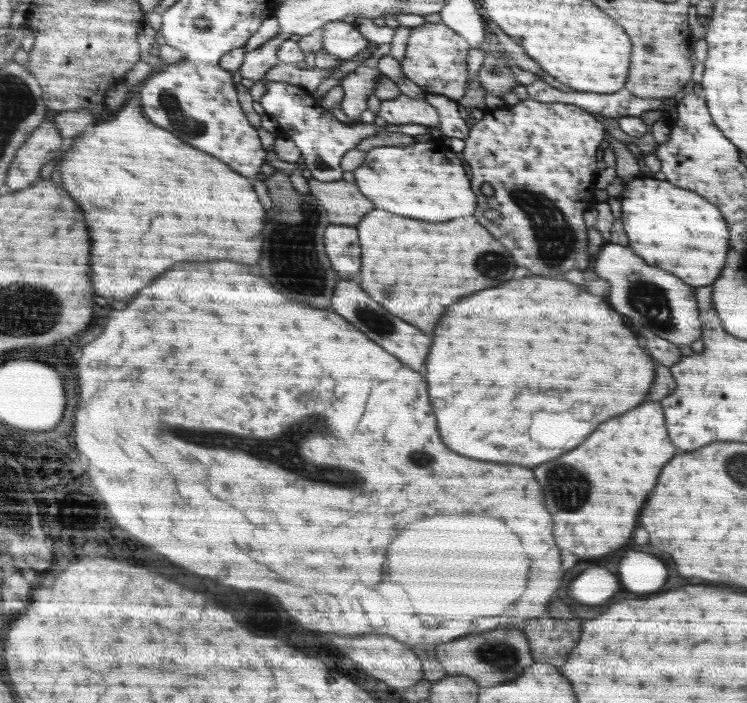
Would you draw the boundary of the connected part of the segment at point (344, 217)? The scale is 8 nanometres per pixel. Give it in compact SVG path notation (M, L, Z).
M316 179L308 180L309 192L314 195L325 208L332 224L356 226L374 204L367 195L351 183L350 180L320 182Z

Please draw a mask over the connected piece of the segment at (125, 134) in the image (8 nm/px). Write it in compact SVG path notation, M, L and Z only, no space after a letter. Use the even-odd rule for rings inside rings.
M140 81L130 90L131 98L125 103L126 106L117 110L116 118L110 122L98 124L92 134L84 134L72 150L66 154L62 166L64 172L64 186L66 190L80 202L88 216L88 228L92 230L92 284L96 286L98 296L114 298L114 300L130 300L134 298L142 288L146 288L150 282L154 282L152 276L160 276L174 268L174 262L206 262L206 260L232 260L232 262L244 262L244 264L256 264L260 260L260 248L262 248L262 236L260 232L264 230L264 218L266 210L260 204L252 184L248 182L248 177L240 174L222 162L219 158L214 158L211 153L205 153L196 147L184 144L183 140L178 140L170 132L162 130L160 126L152 124L146 120L146 115L140 104L140 93L143 81Z

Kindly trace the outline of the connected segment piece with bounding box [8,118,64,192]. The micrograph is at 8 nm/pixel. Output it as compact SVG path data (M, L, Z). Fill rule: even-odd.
M48 118L26 141L12 163L10 178L8 178L10 190L16 192L34 186L44 166L54 158L58 158L62 146L64 146L64 138L60 134L57 120Z

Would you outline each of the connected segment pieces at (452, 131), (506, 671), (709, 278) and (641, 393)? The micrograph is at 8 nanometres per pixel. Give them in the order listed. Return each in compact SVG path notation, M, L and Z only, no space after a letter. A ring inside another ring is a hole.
M425 94L424 98L437 110L438 128L444 137L460 138L460 140L466 140L469 137L469 128L464 119L460 117L458 103L439 94Z
M500 628L492 632L480 632L472 636L464 636L446 644L436 645L436 659L442 664L450 676L466 676L475 679L480 687L496 686L500 683L516 680L524 672L526 666L532 664L530 644L520 628Z
M653 176L635 177L636 186L624 187L619 198L622 204L622 222L628 234L628 244L646 264L658 266L684 278L690 286L711 285L724 268L728 252L728 226L715 203L704 200L696 192L661 181Z
M532 276L462 298L460 302L456 302L456 306L448 308L448 314L444 314L444 318L440 318L440 326L436 326L434 338L436 346L432 346L432 354L428 354L426 374L428 390L432 390L432 406L436 406L436 418L440 418L440 436L444 438L444 442L448 442L450 450L476 460L520 464L528 468L544 464L576 448L604 420L620 416L642 404L648 388L654 382L654 362L648 354L642 352L632 330L624 326L622 316L614 312L602 296L584 292L576 284L570 284L566 280ZM548 362L556 362L556 368L548 370ZM564 374L570 388L574 384L572 374L576 374L576 378L582 376L582 386L596 386L596 396L600 392L600 398L604 402L612 394L614 404L600 406L600 414L590 416L588 420L574 422L574 434L572 438L568 438L564 448L546 448L528 436L530 420L516 420L516 410L510 410L510 398L502 394L536 386L548 388L548 380L552 386L556 384L556 388L560 388L564 384Z

